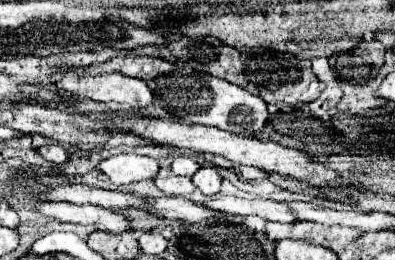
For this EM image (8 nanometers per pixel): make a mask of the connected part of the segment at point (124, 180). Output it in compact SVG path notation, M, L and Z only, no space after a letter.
M120 154L112 156L100 162L98 166L116 186L128 184L128 182L138 182L144 178L154 178L160 170L158 162L148 156L138 156L138 154Z

